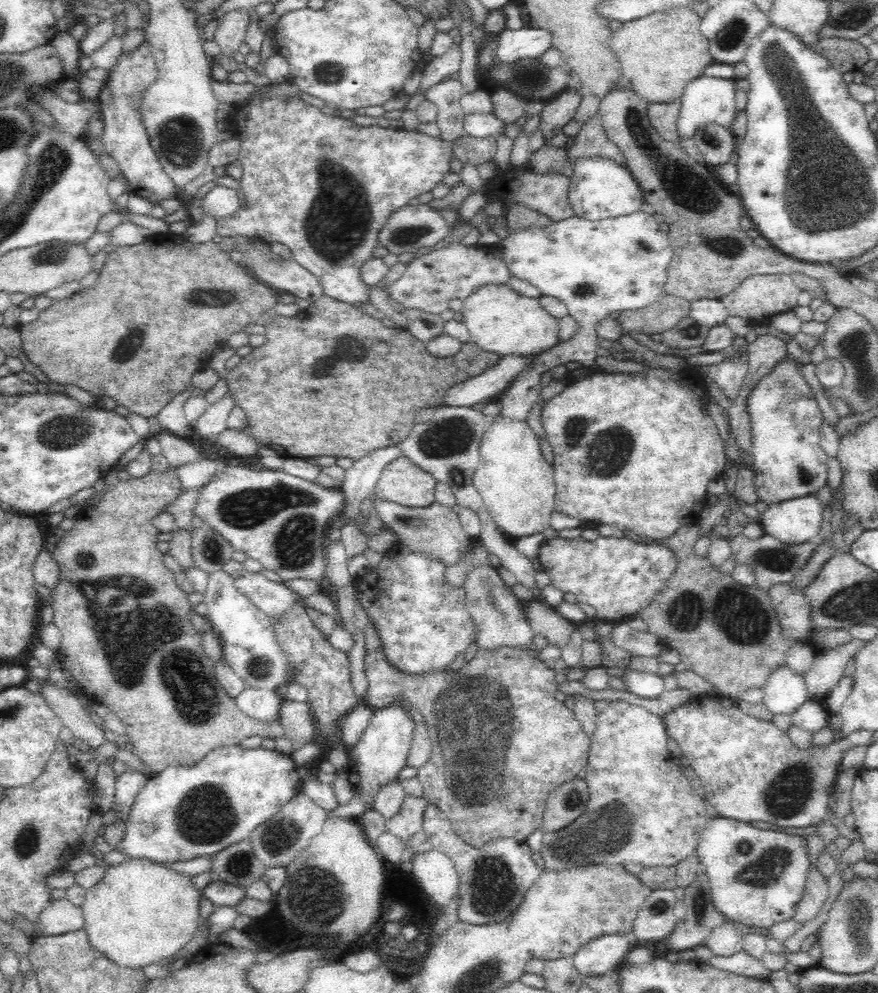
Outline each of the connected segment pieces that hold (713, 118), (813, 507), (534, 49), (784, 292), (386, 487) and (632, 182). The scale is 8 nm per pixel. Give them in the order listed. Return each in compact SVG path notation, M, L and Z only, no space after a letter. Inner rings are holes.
M700 76L691 81L683 91L680 100L680 114L678 114L678 140L676 143L682 146L683 140L692 137L695 130L702 125L716 123L730 129L732 122L739 110L735 107L737 86L735 79L724 80L724 78L710 78L710 76Z
M809 495L771 504L757 521L765 534L784 544L804 544L817 539L825 507Z
M525 25L520 30L501 32L501 38L496 48L496 63L516 63L524 58L540 57L546 50L553 46L553 36L548 30L531 28Z
M789 274L754 275L745 278L738 289L720 297L719 301L724 304L729 316L741 316L752 325L762 325L768 322L770 316L790 311L797 306L801 292Z
M404 455L389 462L376 483L376 498L404 507L422 508L435 502L436 479Z
M578 158L567 181L566 198L574 214L588 220L602 220L640 210L645 200L631 170L608 158Z

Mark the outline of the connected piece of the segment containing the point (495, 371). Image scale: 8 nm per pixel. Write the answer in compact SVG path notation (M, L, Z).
M538 355L500 356L500 360L488 370L484 370L482 374L449 388L438 406L472 407L476 402L497 399L498 395L520 374L520 371L524 370L524 367L527 367L527 364Z

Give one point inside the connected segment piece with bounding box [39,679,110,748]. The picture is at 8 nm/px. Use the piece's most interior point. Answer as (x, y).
(65, 704)

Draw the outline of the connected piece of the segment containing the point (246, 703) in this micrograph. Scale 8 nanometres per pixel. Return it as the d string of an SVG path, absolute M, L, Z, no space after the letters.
M252 686L244 687L235 698L237 707L259 722L274 722L279 718L282 701L277 689L257 689Z

